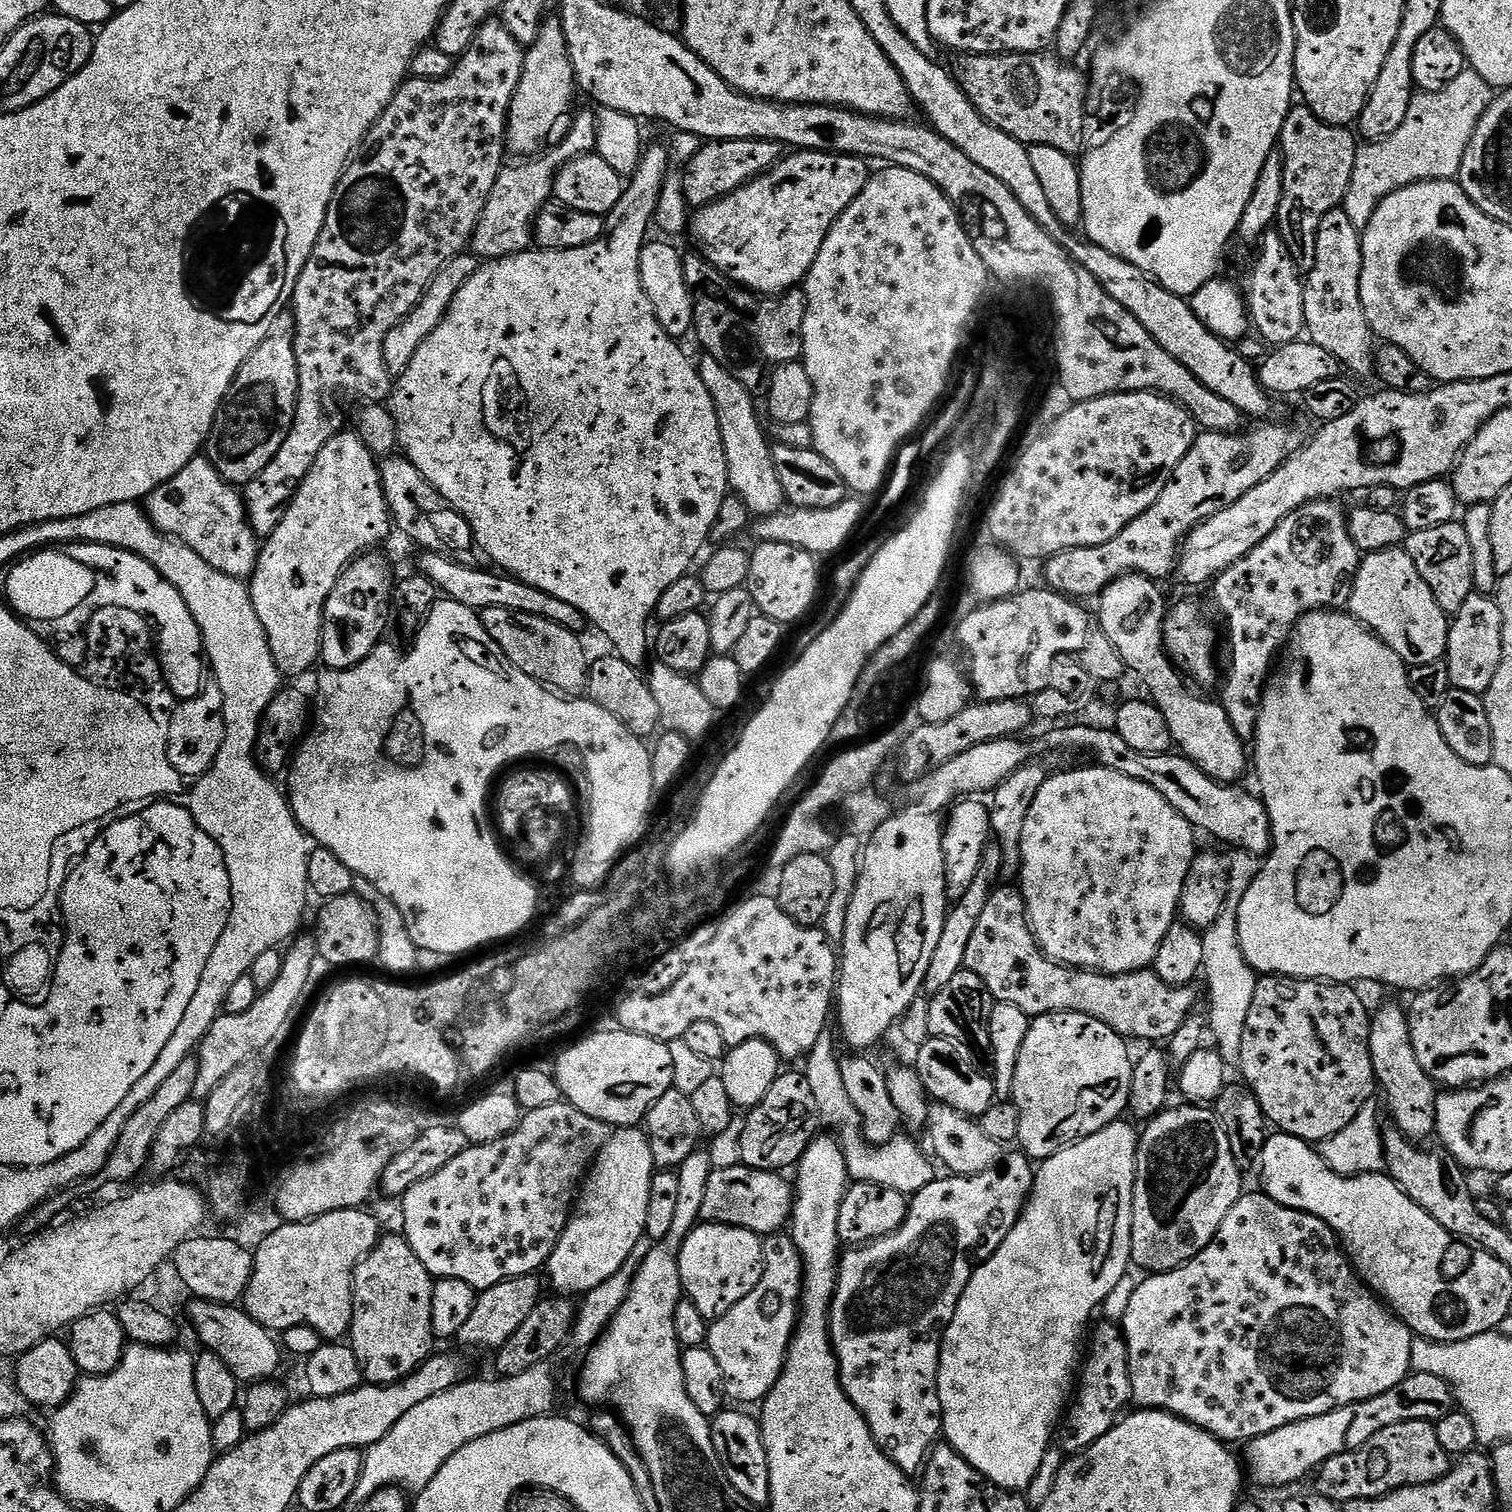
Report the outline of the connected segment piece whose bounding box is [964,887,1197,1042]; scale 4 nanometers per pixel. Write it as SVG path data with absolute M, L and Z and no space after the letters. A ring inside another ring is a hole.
M997 887L988 897L986 910L982 910L982 918L978 918L978 926L974 926L974 934L970 934L970 943L966 945L964 967L967 971L978 974L982 982L986 982L986 990L990 990L993 1001L1018 1006L1018 1010L1022 1010L1030 1018L1045 1016L1051 1012L1090 1014L1090 1018L1106 1022L1110 1030L1132 1042L1168 1042L1197 1007L1195 987L1175 988L1162 982L1162 978L1158 978L1158 974L1151 970L1107 976L1101 972L1088 972L1084 968L1068 968L1065 964L1054 963L1036 944L1028 926L1028 916L1024 913L1024 897L1015 887Z

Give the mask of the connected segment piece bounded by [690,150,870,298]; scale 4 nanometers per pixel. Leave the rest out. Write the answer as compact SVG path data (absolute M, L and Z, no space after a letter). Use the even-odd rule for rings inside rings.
M799 150L788 155L766 175L699 209L690 220L690 235L700 247L697 248L699 255L711 262L719 272L729 276L733 284L765 298L779 298L803 285L814 266L814 258L818 258L818 250L822 250L822 242L826 242L826 234L830 234L834 222L844 213L846 206L858 198L870 175L869 165L859 156Z

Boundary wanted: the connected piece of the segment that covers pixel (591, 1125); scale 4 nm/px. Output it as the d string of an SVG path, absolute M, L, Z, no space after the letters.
M567 1102L524 1112L520 1124L510 1134L489 1144L465 1148L454 1162L442 1166L438 1174L430 1174L430 1178L418 1182L406 1193L402 1198L402 1235L433 1278L473 1278L479 1272L492 1272L495 1268L520 1270L523 1264L535 1260L547 1262L558 1238L562 1238L562 1230L566 1230L592 1162L609 1135L609 1125L590 1118L590 1114L582 1114L582 1110Z

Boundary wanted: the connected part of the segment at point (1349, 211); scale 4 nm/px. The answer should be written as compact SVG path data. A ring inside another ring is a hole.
M1466 70L1462 74L1458 74L1458 78L1454 78L1454 82L1450 82L1450 86L1446 86L1446 90L1442 90L1441 92L1420 92L1413 96L1412 101L1410 102L1410 110L1407 112L1406 118L1402 122L1402 126L1398 126L1398 130L1394 130L1394 134L1390 134L1390 138L1364 142L1357 147L1356 161L1354 162L1354 174L1350 178L1348 193L1344 196L1344 202L1342 205L1344 212L1348 217L1350 217L1350 222L1354 222L1356 228L1361 230L1364 229L1364 227L1370 222L1370 218L1374 218L1374 210L1378 210L1378 206L1385 196L1388 196L1391 192L1402 190L1411 184L1426 182L1427 180L1456 180L1460 175L1462 158L1466 158L1466 146L1470 146L1470 138L1474 138L1474 130L1478 126L1482 114L1491 106L1493 95L1494 89L1492 89L1491 86L1489 86L1488 83L1477 74L1477 72Z

